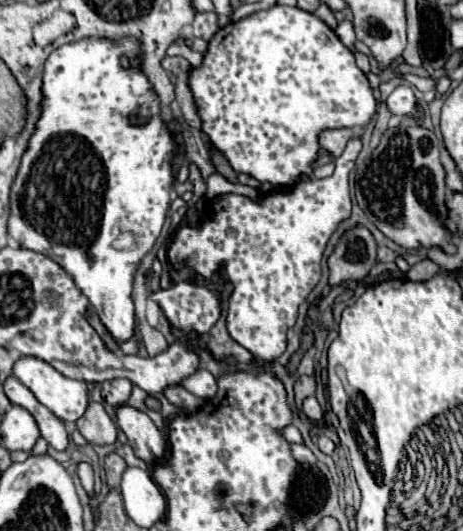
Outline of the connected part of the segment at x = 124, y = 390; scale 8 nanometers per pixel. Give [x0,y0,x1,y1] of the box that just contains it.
[101,379,131,405]

